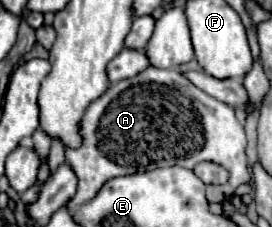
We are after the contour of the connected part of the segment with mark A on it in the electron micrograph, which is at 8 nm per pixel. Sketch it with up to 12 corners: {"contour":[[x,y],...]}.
{"contour":[[148,67],[86,109],[72,211],[108,179],[220,163],[244,183],[234,109]]}

